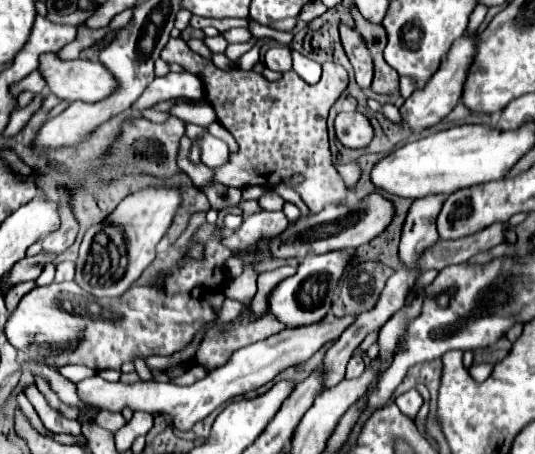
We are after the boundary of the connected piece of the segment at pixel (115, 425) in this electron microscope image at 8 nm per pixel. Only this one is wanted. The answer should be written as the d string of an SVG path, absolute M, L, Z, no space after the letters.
M101 410L98 414L98 418L96 419L96 424L97 423L104 429L115 433L126 424L126 420L121 413Z

